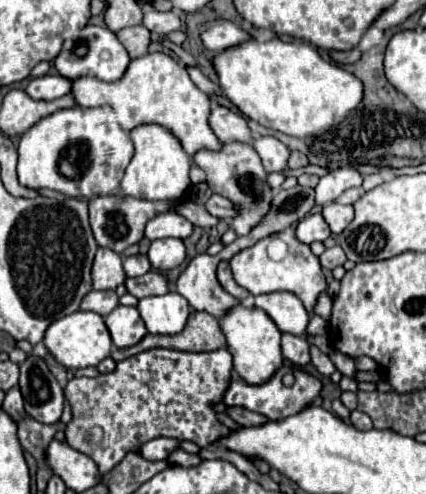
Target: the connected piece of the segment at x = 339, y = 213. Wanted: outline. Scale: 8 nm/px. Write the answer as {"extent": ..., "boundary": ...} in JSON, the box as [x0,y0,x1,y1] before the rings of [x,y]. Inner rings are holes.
{"extent":[323,203,353,233],"boundary":[[[327,203],[323,207],[323,217],[329,223],[333,233],[341,233],[353,221],[353,205],[339,205]]]}

